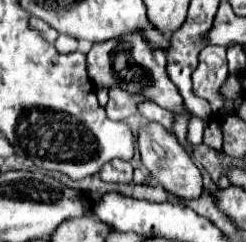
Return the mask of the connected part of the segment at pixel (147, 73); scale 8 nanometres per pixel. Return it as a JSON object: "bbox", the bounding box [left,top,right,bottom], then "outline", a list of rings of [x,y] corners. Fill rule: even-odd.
{"bbox":[87,33,193,154],"outline":[[[127,33],[125,37],[115,37],[113,41],[97,43],[87,53],[87,73],[89,73],[89,79],[95,87],[117,85],[117,87],[123,87],[123,89],[133,91],[133,93],[143,93],[147,99],[155,101],[163,109],[175,111],[177,121],[175,121],[173,133],[177,135],[179,144],[189,154],[193,150],[189,150],[189,142],[185,139],[185,133],[187,133],[187,117],[183,115],[185,105],[183,105],[183,99],[181,99],[177,87],[167,77],[165,65],[167,65],[165,49],[155,49],[153,51],[149,47],[149,43],[145,41],[145,37],[141,37],[141,33]]]}

